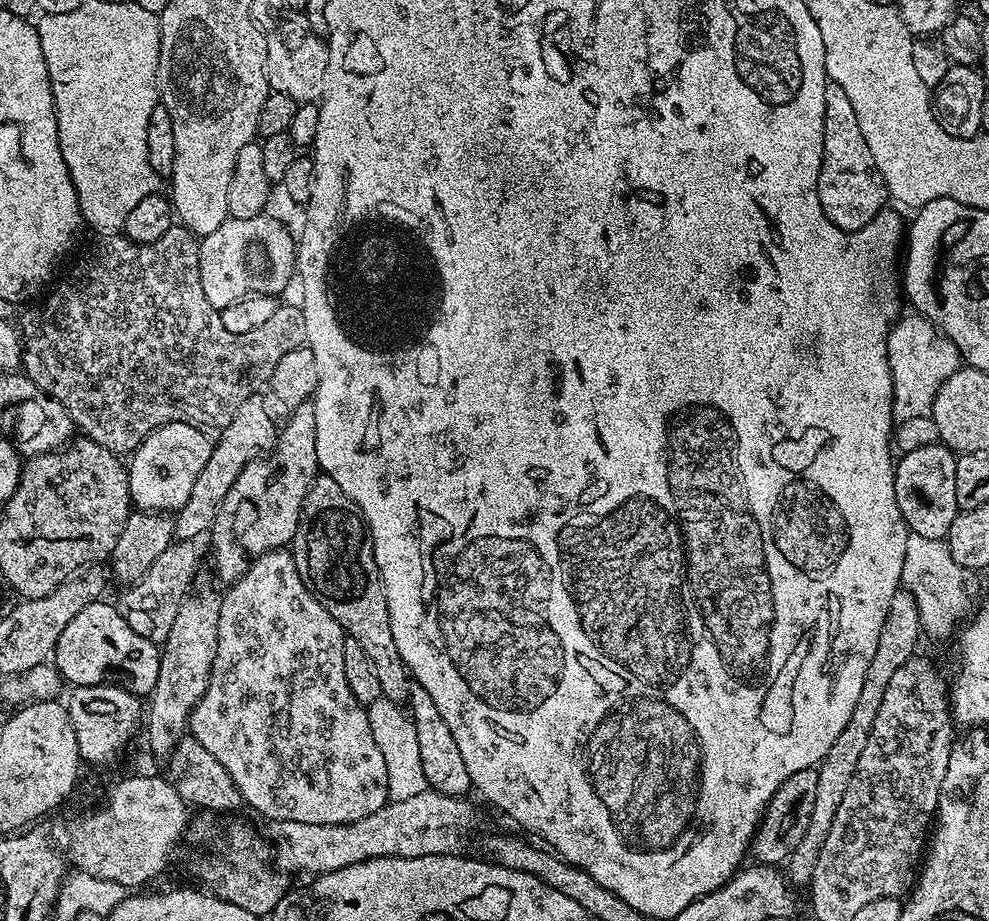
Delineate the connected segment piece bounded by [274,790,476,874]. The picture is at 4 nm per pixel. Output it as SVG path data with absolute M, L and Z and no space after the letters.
M429 790L414 794L414 798L389 800L382 810L374 810L374 814L366 814L366 818L349 824L322 826L314 822L277 820L274 828L280 831L283 869L290 874L323 874L370 858L422 858L463 853L464 843L476 824L476 812L468 802L463 796L447 796Z

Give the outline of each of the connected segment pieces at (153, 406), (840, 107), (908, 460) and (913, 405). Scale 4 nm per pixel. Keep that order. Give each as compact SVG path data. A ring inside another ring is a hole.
M173 226L170 230L166 230L166 234L162 234L162 238L158 238L158 242L149 244L136 244L123 234L112 234L101 240L104 241L89 254L88 261L61 288L54 289L45 298L44 304L30 309L25 314L24 321L19 321L18 327L22 337L22 371L24 375L29 376L47 396L52 396L58 402L62 402L62 406L66 406L66 410L70 414L73 425L79 431L81 428L84 431L81 433L87 439L95 441L103 448L117 454L131 454L151 432L170 422L186 422L205 430L225 428L230 422L230 418L234 418L234 414L238 414L238 406L242 406L242 402L246 402L246 398L257 395L267 385L268 380L274 374L274 366L278 366L278 362L282 362L283 356L290 354L290 350L307 345L306 314L299 303L281 303L274 310L274 314L270 314L270 318L266 322L262 322L262 326L249 332L226 330L226 326L222 326L222 318L218 309L210 306L210 302L206 302L206 293L202 290L202 278L198 270L200 240L193 236L187 228Z
M831 82L824 87L824 153L816 189L826 218L830 218L841 233L867 229L871 225L868 223L879 214L884 200L889 199L886 182L878 166L874 166L866 138L862 138L862 126L858 126L854 106L850 106L846 90Z
M939 442L903 453L895 461L894 498L911 535L944 540L958 511L954 498L957 453Z
M919 314L901 315L888 335L888 361L892 379L892 418L896 424L906 418L931 416L936 391L962 366L954 342L941 334L936 325Z

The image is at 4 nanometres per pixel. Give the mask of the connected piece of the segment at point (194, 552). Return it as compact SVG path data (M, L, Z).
M176 540L162 554L158 554L158 562L146 570L146 574L138 583L125 587L118 599L118 607L122 618L130 626L130 630L142 634L154 645L163 645L170 634L170 626L174 626L174 618L178 618L178 610L182 602L193 591L197 583L196 571L200 568L200 547L194 540Z

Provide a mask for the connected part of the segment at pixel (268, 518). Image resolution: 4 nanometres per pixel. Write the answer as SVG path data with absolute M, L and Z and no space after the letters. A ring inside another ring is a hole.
M311 402L298 406L294 414L279 429L276 447L271 452L261 455L244 467L242 474L234 478L230 494L222 498L218 514L210 529L212 536L212 556L216 559L216 568L227 582L234 582L248 568L252 561L262 554L284 550L291 545L300 525L300 515L306 494L320 472L320 463L316 457L316 431L314 430L314 406Z

